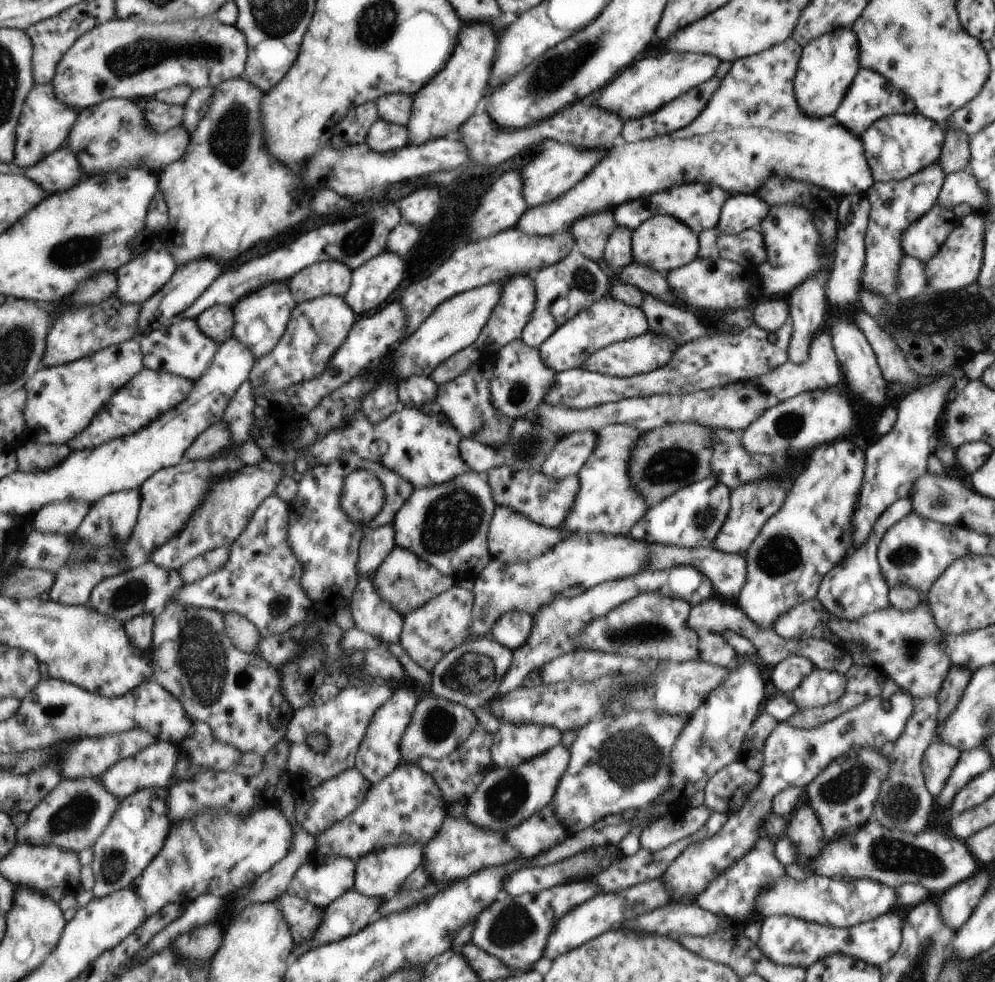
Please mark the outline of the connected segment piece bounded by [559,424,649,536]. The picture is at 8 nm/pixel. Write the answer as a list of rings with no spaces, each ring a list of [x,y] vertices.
[[[611,424],[596,432],[597,444],[587,462],[577,474],[579,488],[573,506],[559,524],[567,534],[575,532],[605,532],[612,536],[628,536],[630,529],[649,510],[649,506],[630,483],[629,461],[642,432],[625,424]]]

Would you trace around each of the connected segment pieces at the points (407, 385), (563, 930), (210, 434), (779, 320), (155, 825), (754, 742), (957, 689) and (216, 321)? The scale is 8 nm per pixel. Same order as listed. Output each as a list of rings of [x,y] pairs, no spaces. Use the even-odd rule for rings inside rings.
[[[407,376],[399,381],[397,398],[404,408],[420,409],[421,404],[426,404],[435,399],[438,386],[427,376]]]
[[[653,878],[642,884],[629,886],[620,892],[599,893],[590,900],[585,900],[579,907],[571,908],[570,912],[561,916],[559,920],[554,920],[554,929],[546,941],[546,949],[543,957],[553,960],[555,956],[569,952],[575,946],[581,946],[583,942],[607,932],[609,928],[617,926],[619,922],[627,922],[634,918],[639,918],[647,912],[654,911],[655,908],[663,907],[671,903],[671,892],[667,892],[667,884],[663,884],[663,878]]]
[[[223,420],[208,429],[202,436],[199,436],[194,446],[187,452],[186,457],[193,461],[213,458],[215,454],[221,452],[230,444],[231,438],[233,438],[231,428],[229,428],[227,420]]]
[[[772,297],[751,306],[752,323],[766,332],[776,332],[789,319],[789,304],[785,298]]]
[[[147,788],[129,795],[122,801],[121,808],[115,812],[110,827],[103,832],[98,843],[92,848],[94,860],[92,870],[95,873],[95,897],[107,897],[119,890],[132,886],[133,882],[149,868],[149,864],[161,854],[172,830],[167,806],[168,790]]]
[[[760,713],[758,719],[751,724],[751,729],[746,733],[745,743],[742,745],[743,757],[741,760],[759,773],[761,764],[763,764],[762,749],[767,736],[779,724],[773,716],[766,713]]]
[[[951,664],[949,668],[949,675],[937,695],[937,704],[939,704],[937,724],[943,724],[943,720],[955,710],[955,706],[957,706],[957,702],[959,702],[959,698],[961,698],[972,675],[969,668],[965,668],[963,664],[961,666]]]
[[[218,305],[205,310],[199,318],[197,318],[199,327],[209,337],[213,337],[223,344],[225,340],[231,340],[233,328],[235,328],[235,316],[233,307],[228,305]]]

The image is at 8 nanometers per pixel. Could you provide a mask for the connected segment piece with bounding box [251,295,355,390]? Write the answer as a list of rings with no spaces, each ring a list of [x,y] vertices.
[[[321,296],[314,300],[298,303],[287,326],[286,336],[274,352],[259,358],[251,374],[255,388],[285,390],[285,388],[299,387],[306,381],[319,378],[321,372],[329,366],[335,357],[335,352],[342,348],[343,342],[350,336],[351,328],[355,324],[353,310],[343,296]]]

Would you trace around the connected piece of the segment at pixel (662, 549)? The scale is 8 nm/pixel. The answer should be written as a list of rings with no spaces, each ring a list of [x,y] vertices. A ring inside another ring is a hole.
[[[654,544],[651,547],[651,564],[647,571],[666,570],[678,565],[691,566],[702,573],[713,586],[713,595],[725,602],[735,603],[746,584],[746,558],[743,554],[723,553],[710,547],[677,547]]]

